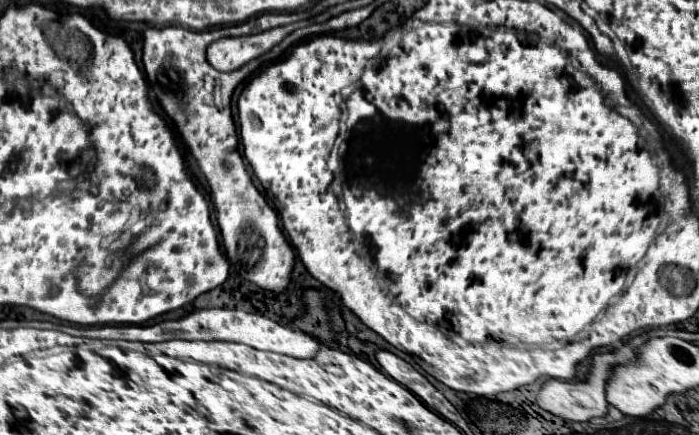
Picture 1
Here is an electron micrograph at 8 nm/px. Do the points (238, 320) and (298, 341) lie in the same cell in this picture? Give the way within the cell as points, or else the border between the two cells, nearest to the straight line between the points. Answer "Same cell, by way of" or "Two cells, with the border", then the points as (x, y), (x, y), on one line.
Same cell, by way of (276, 335)

